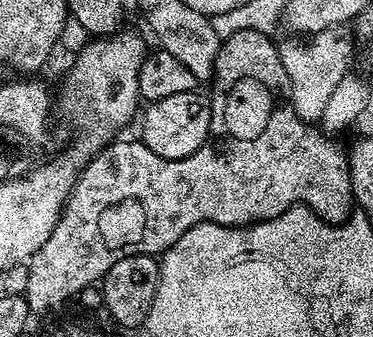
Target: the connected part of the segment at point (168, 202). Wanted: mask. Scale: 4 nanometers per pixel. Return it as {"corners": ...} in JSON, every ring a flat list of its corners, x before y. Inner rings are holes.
{"corners":[[236,31,233,34,227,35,220,43,220,52,217,55,214,77,210,82,213,90,213,94,210,94,212,104,210,135,228,134,220,143,212,140,202,148,198,148,198,152,194,152,190,156,179,158,178,160,166,160,165,158,159,158,154,152,150,152,150,148,146,148,143,141,113,141,111,144,105,145,104,149,99,151,81,169,76,183,73,184,68,192,68,201,64,204,64,211,60,213,60,218,56,222,54,232,50,232,50,240,46,240,46,244,42,244,42,248,38,248,38,252,33,254,30,259,28,267,29,279,23,295,27,298,29,311,33,315,44,314,47,310,52,310,55,306,62,305,67,298,72,298,75,294,80,293,80,302,86,309,92,310,95,306,97,308,103,307,104,292,97,283,103,279,105,274,110,272,110,268,114,268,114,264,118,264,118,260,122,260,126,256,134,256,135,254,163,255,164,251,170,249,191,226,197,226,200,222,213,222,219,226,250,226,254,222,265,222,271,218,277,218,282,212,286,212,297,204,308,205,322,221,329,222,331,226,336,226,351,216,354,212,354,199,352,197,352,181,350,180,350,168,348,167,348,156,345,147,340,147,336,143,339,141,333,140,329,135,324,133,323,129,317,128,313,123,304,122,295,114,292,103,289,101,289,85,286,68,282,64,281,47,277,43,272,43,268,38,270,38,269,35,262,31]]}

